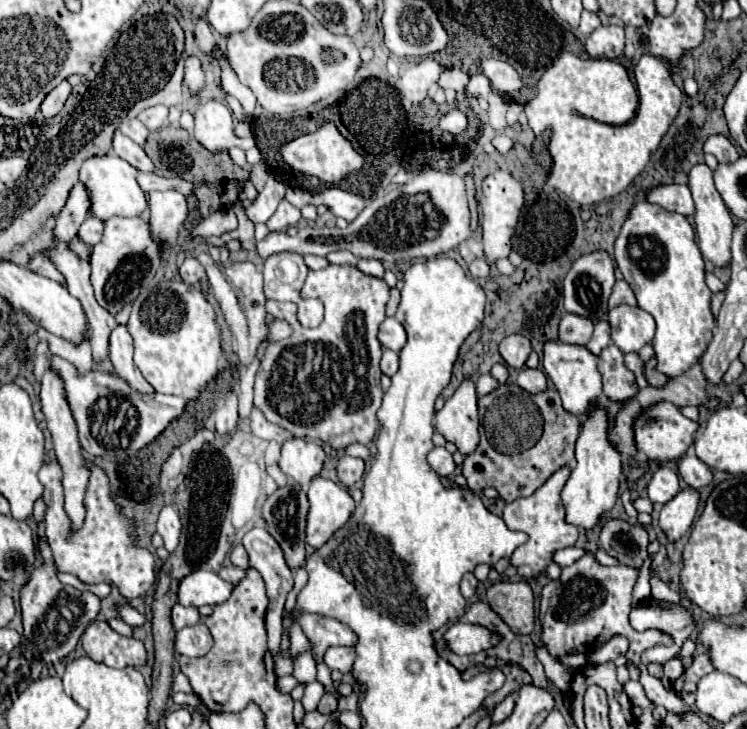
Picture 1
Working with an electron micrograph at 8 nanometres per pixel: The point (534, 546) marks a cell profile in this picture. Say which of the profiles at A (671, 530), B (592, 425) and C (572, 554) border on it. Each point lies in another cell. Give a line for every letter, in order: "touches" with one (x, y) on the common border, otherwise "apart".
A: apart
B: touches (563, 502)
C: touches (560, 549)

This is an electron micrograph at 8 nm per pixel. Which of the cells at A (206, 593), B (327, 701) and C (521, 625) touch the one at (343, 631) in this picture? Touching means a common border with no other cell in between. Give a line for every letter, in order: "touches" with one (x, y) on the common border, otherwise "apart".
A: apart
B: apart
C: apart

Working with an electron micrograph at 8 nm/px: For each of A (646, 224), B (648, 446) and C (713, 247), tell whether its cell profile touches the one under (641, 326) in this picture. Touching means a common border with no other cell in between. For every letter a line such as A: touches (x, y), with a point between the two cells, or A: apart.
A: touches (652, 318)
B: apart
C: apart

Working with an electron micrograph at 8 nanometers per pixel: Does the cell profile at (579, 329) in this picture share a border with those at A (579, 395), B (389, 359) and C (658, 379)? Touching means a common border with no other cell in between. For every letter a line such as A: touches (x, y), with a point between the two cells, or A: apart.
A: touches (571, 343)
B: apart
C: apart

